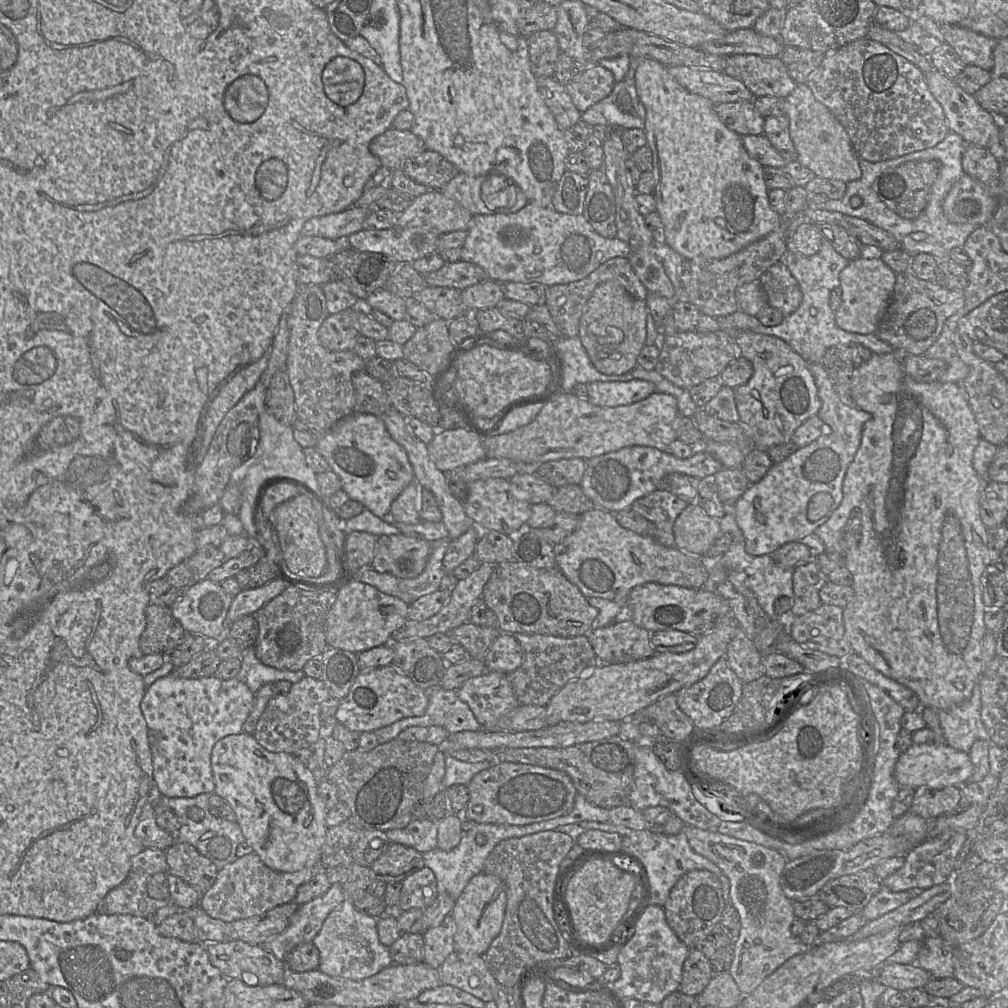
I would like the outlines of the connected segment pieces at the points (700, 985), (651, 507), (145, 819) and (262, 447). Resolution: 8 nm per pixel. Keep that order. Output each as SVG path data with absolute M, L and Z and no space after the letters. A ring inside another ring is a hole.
M696 947L691 948L684 961L679 991L697 997L713 976L710 960Z
M665 489L635 500L631 508L656 526L654 540L665 547L675 547L673 526L678 515L688 505L684 500Z
M153 802L147 803L140 815L140 821L135 828L135 837L144 848L167 850L175 843L175 835L158 826Z
M267 409L259 415L260 440L256 453L236 467L230 477L230 484L237 484L242 497L239 519L244 527L244 533L256 543L257 531L252 521L252 509L260 484L271 477L285 476L296 479L316 492L320 492L317 473L308 466L303 448L295 440L293 429L290 425L279 422Z

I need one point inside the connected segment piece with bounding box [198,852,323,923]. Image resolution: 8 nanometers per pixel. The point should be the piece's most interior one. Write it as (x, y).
(245, 888)

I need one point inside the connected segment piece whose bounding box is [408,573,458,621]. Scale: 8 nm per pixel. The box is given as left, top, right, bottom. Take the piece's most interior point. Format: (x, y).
(426, 606)

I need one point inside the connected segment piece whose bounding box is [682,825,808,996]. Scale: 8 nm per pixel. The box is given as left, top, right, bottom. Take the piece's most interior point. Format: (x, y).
(765, 942)

